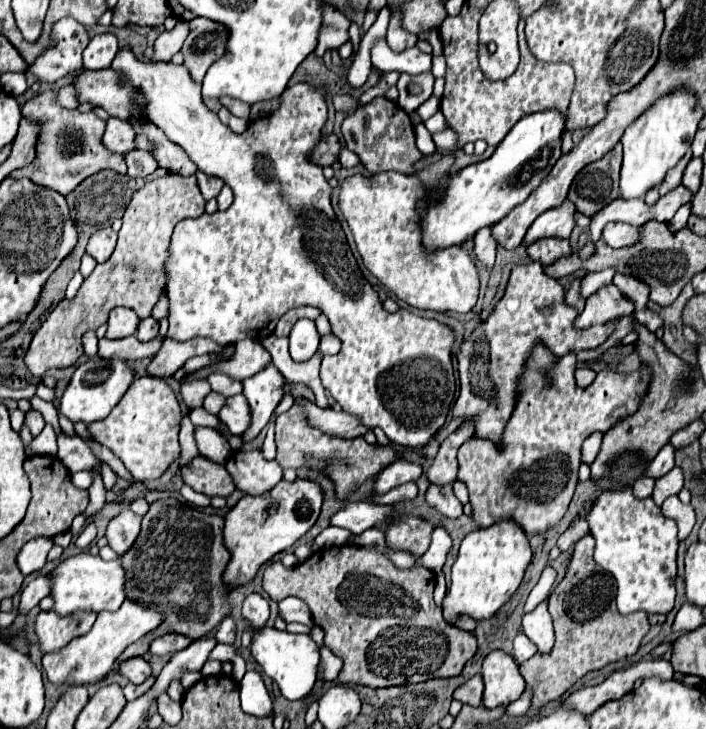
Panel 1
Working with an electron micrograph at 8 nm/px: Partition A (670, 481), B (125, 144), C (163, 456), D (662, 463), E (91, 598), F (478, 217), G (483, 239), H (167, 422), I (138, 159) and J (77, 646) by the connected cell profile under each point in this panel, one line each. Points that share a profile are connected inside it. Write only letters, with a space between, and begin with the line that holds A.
A
B
C H
D
E
F
G
I
J

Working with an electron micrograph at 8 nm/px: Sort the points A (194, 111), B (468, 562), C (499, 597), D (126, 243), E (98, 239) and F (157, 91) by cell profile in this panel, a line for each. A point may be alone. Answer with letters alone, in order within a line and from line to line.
A F
B C
D
E

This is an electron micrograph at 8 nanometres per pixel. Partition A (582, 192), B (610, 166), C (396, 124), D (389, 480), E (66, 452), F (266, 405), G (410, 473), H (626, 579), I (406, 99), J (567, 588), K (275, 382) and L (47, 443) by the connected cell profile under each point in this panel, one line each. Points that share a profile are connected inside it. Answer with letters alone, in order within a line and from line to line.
A B
C
D G
E
F K
H
I
J
L

